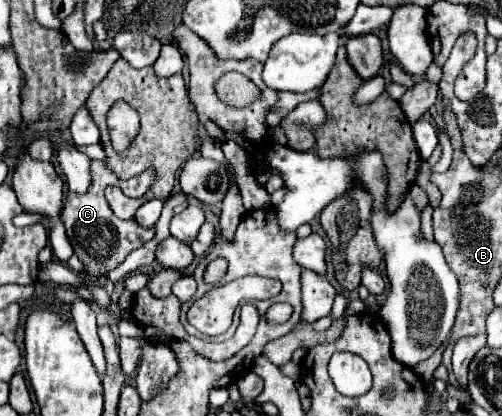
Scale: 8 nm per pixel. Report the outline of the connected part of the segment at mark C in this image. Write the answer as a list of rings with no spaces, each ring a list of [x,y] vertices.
[[[96,160],[91,162],[90,174],[92,174],[92,184],[86,194],[68,192],[64,210],[62,210],[62,222],[66,226],[66,236],[74,248],[74,254],[82,260],[86,274],[98,278],[98,276],[104,276],[108,270],[116,268],[118,264],[122,264],[122,260],[132,250],[140,248],[142,244],[146,244],[148,240],[154,238],[154,228],[142,228],[136,220],[120,220],[114,216],[114,212],[110,210],[110,206],[106,202],[105,188],[111,185],[118,186],[126,196],[140,198],[150,188],[154,174],[144,172],[130,180],[120,180],[112,171],[106,170],[101,161]]]

